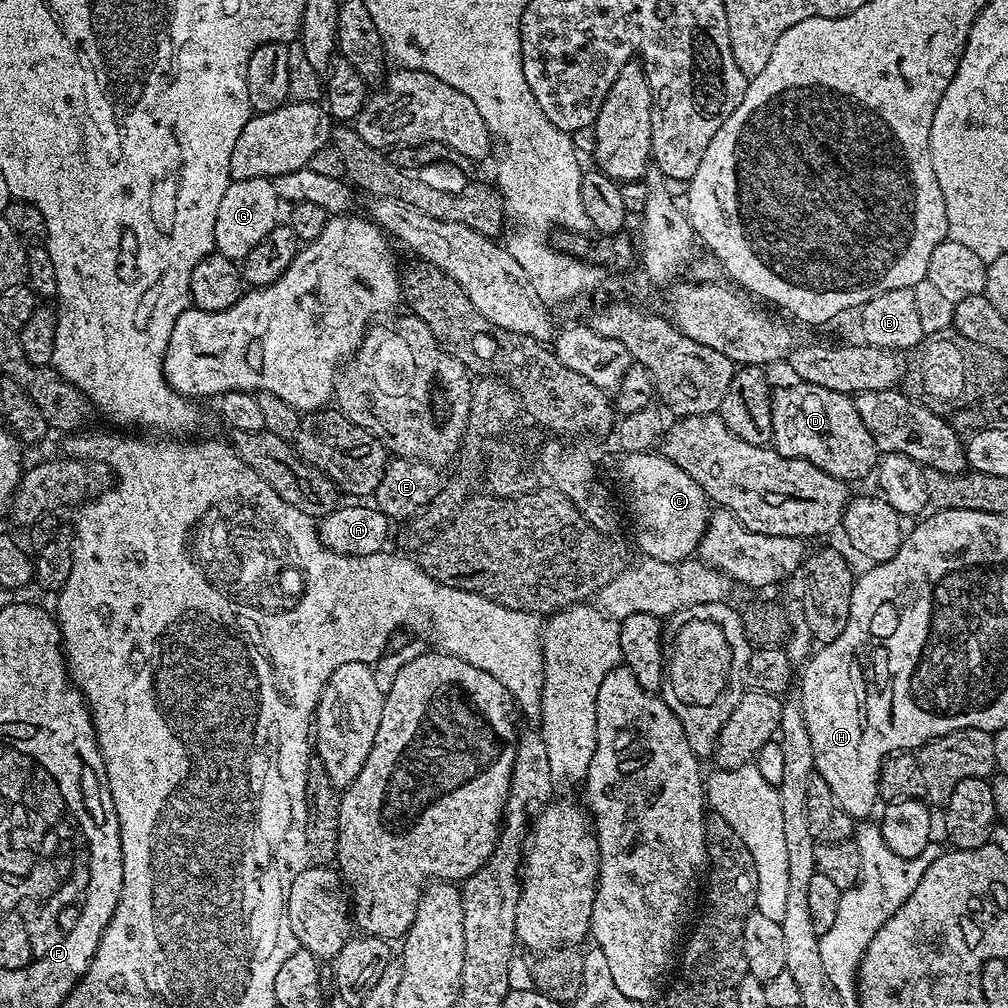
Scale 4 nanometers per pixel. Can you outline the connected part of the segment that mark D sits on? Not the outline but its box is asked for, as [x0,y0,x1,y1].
[771,381,880,484]

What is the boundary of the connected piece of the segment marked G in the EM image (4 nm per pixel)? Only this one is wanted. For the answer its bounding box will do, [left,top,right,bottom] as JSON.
[215,177,282,261]

